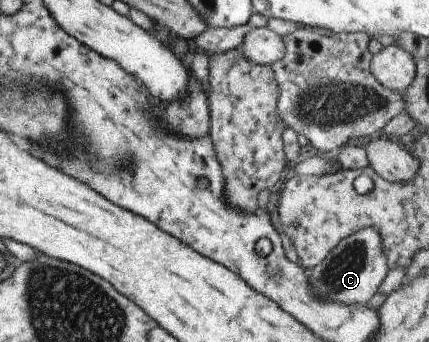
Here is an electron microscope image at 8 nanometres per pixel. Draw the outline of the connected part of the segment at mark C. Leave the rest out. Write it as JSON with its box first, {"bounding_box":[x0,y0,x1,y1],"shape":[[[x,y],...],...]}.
{"bounding_box":[306,227,388,306],"shape":[[[368,227],[342,239],[316,266],[306,270],[312,294],[322,302],[334,302],[352,306],[366,304],[378,291],[378,286],[387,275],[388,265],[380,250],[380,235],[375,228]]]}

